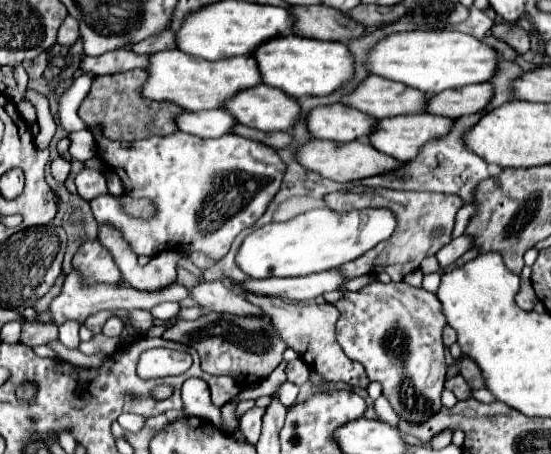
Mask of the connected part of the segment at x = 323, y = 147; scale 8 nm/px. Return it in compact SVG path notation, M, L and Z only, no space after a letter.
M313 139L297 151L297 161L303 167L307 167L309 171L315 171L321 177L341 181L341 183L359 181L359 179L379 175L379 173L389 173L391 169L399 169L399 165L403 165L403 161L397 161L391 155L379 153L373 145L367 143L367 139L357 139L357 141L351 141L351 143L335 143L335 141Z

